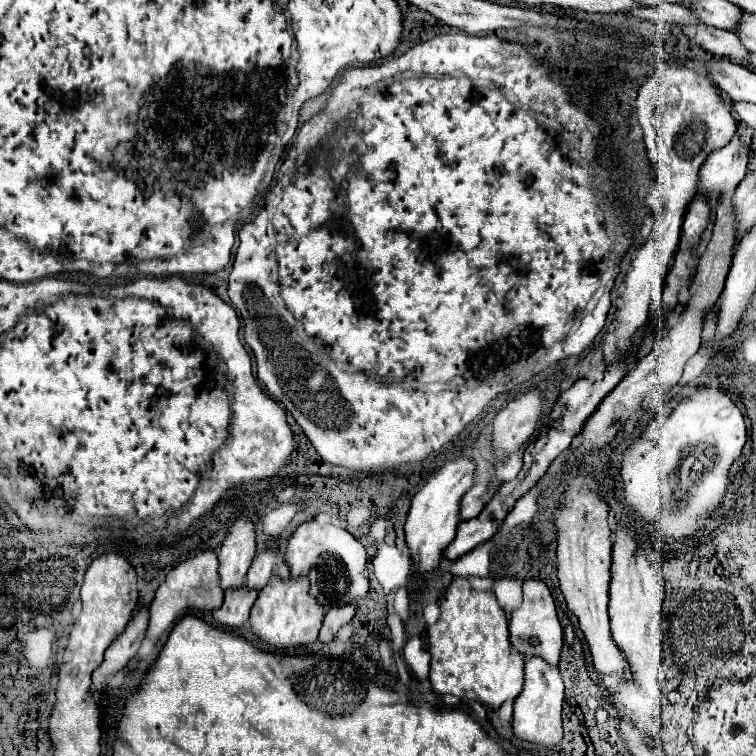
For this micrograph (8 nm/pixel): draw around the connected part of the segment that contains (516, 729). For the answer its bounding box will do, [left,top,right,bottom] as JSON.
[513,658,563,748]

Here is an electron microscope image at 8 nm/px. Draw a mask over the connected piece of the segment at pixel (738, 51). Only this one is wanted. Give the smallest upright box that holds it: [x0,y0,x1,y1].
[681,24,747,64]

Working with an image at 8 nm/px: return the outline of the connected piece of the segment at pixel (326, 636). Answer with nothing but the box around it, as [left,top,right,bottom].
[319,602,355,644]

